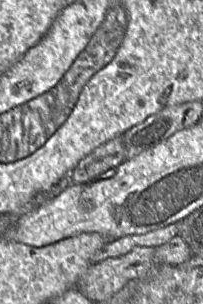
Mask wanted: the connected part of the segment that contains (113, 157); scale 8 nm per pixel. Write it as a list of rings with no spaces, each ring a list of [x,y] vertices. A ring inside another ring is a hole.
[[[117,136],[94,149],[70,172],[68,181],[87,184],[108,176],[125,161],[123,136]]]

